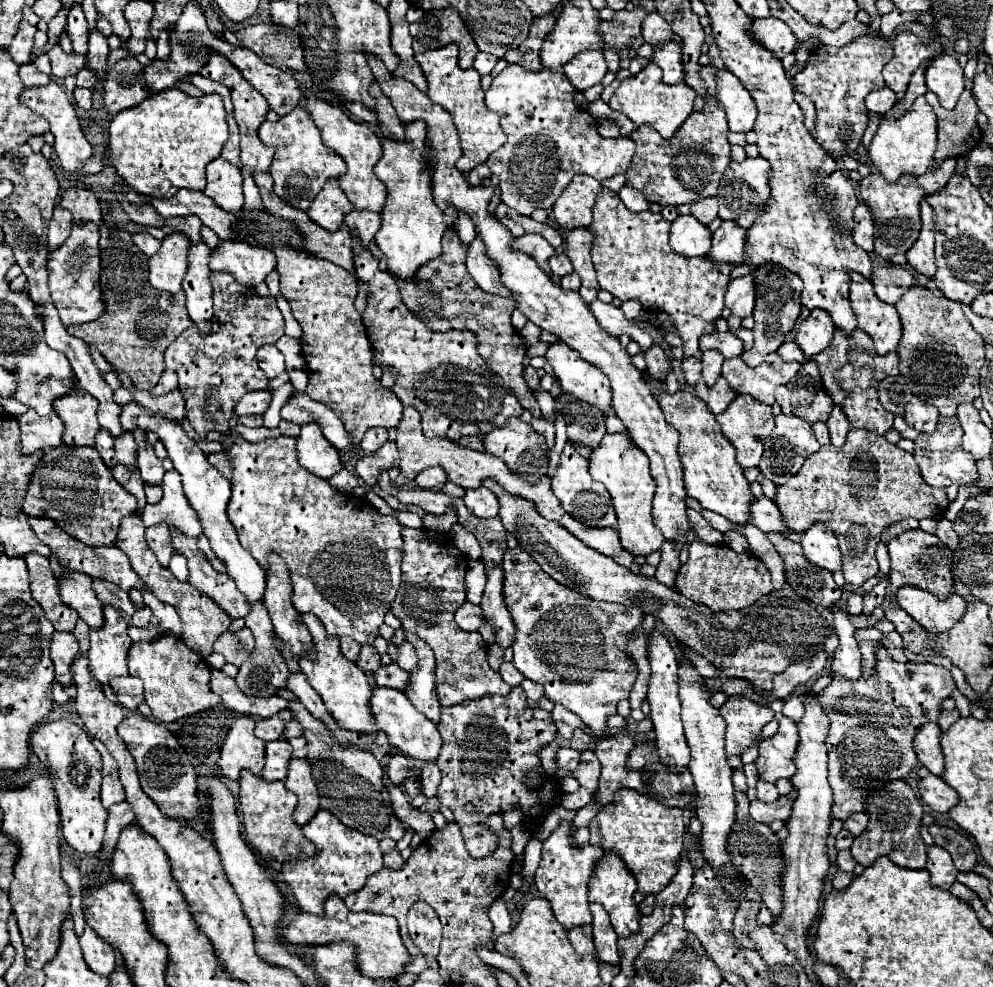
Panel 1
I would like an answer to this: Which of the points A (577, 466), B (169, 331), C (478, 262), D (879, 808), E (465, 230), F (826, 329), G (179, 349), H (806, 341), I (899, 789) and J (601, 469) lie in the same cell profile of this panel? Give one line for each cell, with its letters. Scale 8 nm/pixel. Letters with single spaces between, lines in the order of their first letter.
A
B
C
D I
E
F H
G
J

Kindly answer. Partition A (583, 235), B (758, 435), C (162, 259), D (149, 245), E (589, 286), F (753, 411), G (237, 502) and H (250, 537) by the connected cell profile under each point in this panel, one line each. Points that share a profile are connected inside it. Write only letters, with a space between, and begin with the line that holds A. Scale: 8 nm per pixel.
A E
B F
C
D
G H

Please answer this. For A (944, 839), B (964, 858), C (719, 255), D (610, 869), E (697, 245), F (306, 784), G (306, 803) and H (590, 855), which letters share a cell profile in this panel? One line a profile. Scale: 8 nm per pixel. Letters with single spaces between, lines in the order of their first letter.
A B
C
D
E
F G
H

